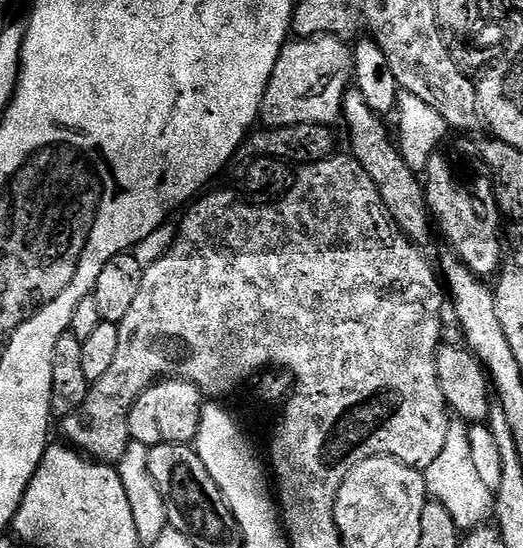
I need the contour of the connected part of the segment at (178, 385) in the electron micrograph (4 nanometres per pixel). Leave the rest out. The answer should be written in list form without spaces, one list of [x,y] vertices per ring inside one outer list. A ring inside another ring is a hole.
[[[178,376],[155,382],[137,398],[131,409],[131,437],[152,447],[160,444],[191,444],[199,434],[205,400],[200,383]]]

